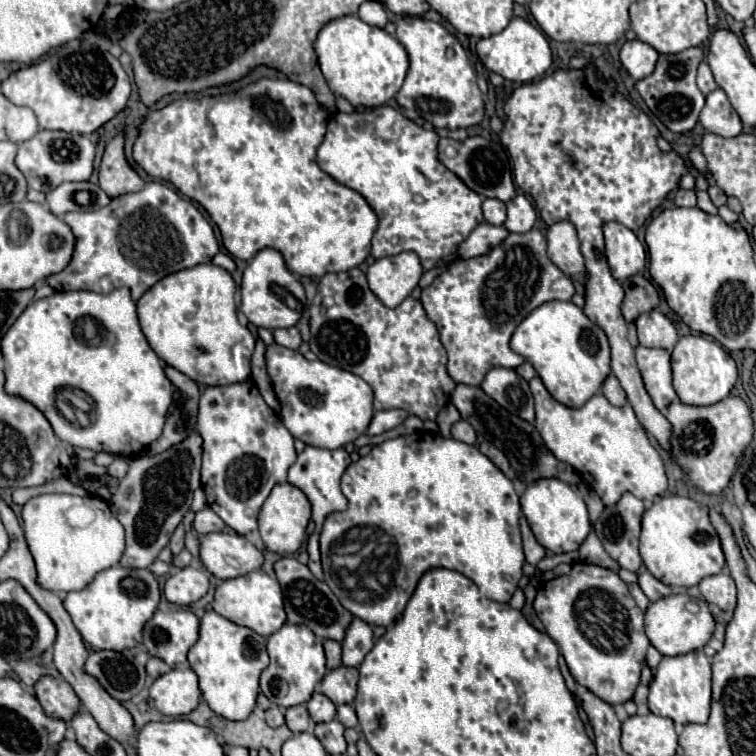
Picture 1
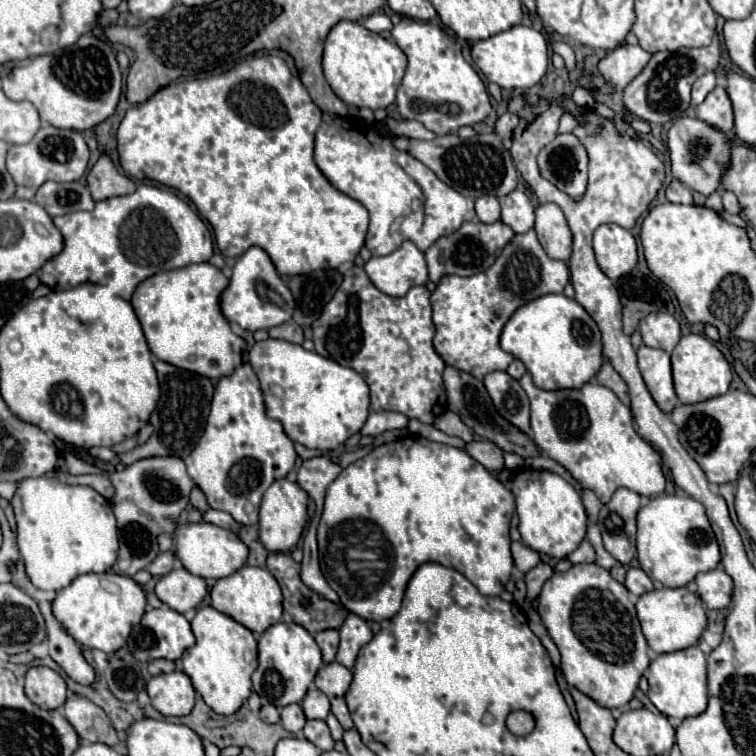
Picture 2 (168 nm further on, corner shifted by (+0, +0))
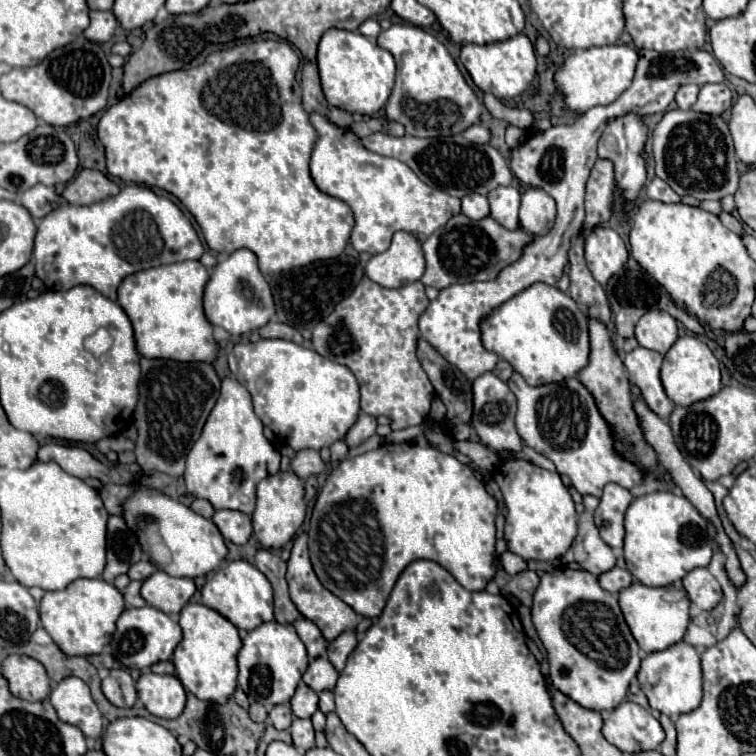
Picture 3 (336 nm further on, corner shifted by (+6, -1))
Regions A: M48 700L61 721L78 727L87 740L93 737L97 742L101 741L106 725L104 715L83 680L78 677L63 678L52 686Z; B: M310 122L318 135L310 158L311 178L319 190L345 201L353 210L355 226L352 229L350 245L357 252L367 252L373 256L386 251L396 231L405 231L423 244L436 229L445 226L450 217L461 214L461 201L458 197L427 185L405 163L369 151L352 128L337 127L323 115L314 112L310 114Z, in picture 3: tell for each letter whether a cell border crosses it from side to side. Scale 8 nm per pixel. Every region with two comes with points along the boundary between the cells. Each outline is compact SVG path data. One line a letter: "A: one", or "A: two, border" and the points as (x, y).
A: one
B: one

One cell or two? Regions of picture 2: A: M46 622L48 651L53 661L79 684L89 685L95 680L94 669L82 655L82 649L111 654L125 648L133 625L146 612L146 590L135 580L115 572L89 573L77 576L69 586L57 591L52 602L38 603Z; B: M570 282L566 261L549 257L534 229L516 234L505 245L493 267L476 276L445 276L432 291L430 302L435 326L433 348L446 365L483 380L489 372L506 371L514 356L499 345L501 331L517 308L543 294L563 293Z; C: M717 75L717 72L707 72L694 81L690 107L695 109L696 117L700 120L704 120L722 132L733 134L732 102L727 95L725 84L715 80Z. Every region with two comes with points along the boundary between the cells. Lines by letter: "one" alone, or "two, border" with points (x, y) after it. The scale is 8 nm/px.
A: two, border (52, 602), (52, 615), (82, 648)
B: one
C: two, border (719, 83), (707, 95), (695, 108)

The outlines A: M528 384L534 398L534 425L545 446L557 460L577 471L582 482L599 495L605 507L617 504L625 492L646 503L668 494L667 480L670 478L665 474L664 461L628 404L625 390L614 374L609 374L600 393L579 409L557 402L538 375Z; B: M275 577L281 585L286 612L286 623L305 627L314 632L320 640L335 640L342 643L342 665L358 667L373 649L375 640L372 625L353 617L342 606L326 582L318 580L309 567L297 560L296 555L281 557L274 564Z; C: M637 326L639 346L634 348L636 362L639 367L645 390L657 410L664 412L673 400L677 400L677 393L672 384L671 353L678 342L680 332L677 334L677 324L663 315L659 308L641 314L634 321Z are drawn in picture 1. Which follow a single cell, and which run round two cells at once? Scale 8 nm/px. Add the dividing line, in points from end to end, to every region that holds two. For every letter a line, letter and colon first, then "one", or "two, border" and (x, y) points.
A: two, border (600, 393), (613, 405), (622, 406), (627, 404)
B: two, border (353, 617), (344, 634), (342, 643)
C: two, border (639, 345), (661, 347), (671, 351)

